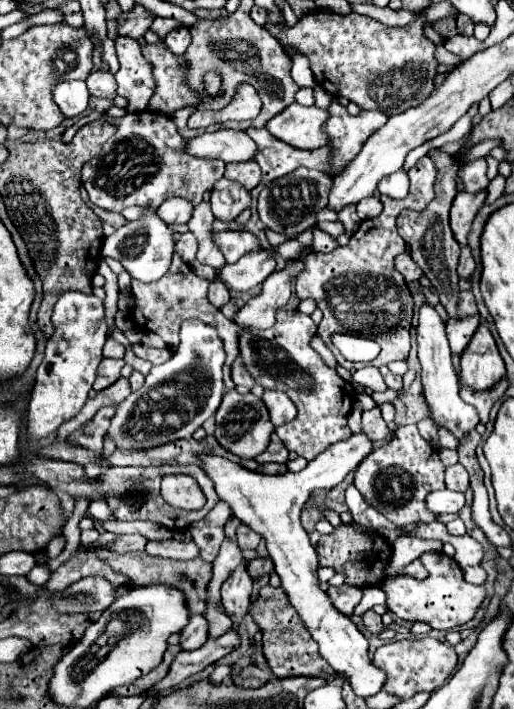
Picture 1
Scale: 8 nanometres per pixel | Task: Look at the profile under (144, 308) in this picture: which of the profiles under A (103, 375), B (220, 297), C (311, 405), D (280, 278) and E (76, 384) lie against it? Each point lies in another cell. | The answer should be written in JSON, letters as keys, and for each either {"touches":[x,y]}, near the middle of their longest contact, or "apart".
{"A":"apart","B":{"touches":[208,299]},"C":{"touches":[237,344]},"D":{"touches":[237,325]},"E":"apart"}

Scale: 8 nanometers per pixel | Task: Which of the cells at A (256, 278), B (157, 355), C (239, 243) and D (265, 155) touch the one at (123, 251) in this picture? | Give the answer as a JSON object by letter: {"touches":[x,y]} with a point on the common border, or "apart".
{"A":"apart","B":"apart","C":"apart","D":"apart"}

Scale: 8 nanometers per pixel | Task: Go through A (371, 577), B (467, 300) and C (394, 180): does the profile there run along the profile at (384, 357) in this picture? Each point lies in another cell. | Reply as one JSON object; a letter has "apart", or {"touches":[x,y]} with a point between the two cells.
{"A":"apart","B":"apart","C":{"touches":[401,198]}}

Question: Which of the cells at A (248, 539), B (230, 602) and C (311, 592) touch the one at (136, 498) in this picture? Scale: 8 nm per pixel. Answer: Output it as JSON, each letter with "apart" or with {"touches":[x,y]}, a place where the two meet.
{"A":"apart","B":"apart","C":{"touches":[211,481]}}

